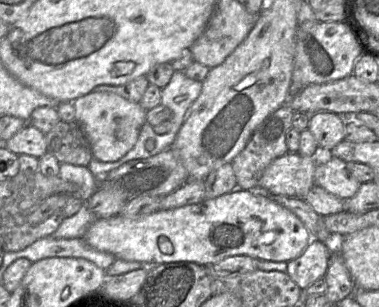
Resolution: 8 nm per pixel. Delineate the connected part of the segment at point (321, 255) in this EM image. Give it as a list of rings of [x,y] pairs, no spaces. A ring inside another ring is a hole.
[[[311,239],[299,257],[287,262],[286,273],[304,290],[326,275],[329,259],[330,250],[325,243]]]

